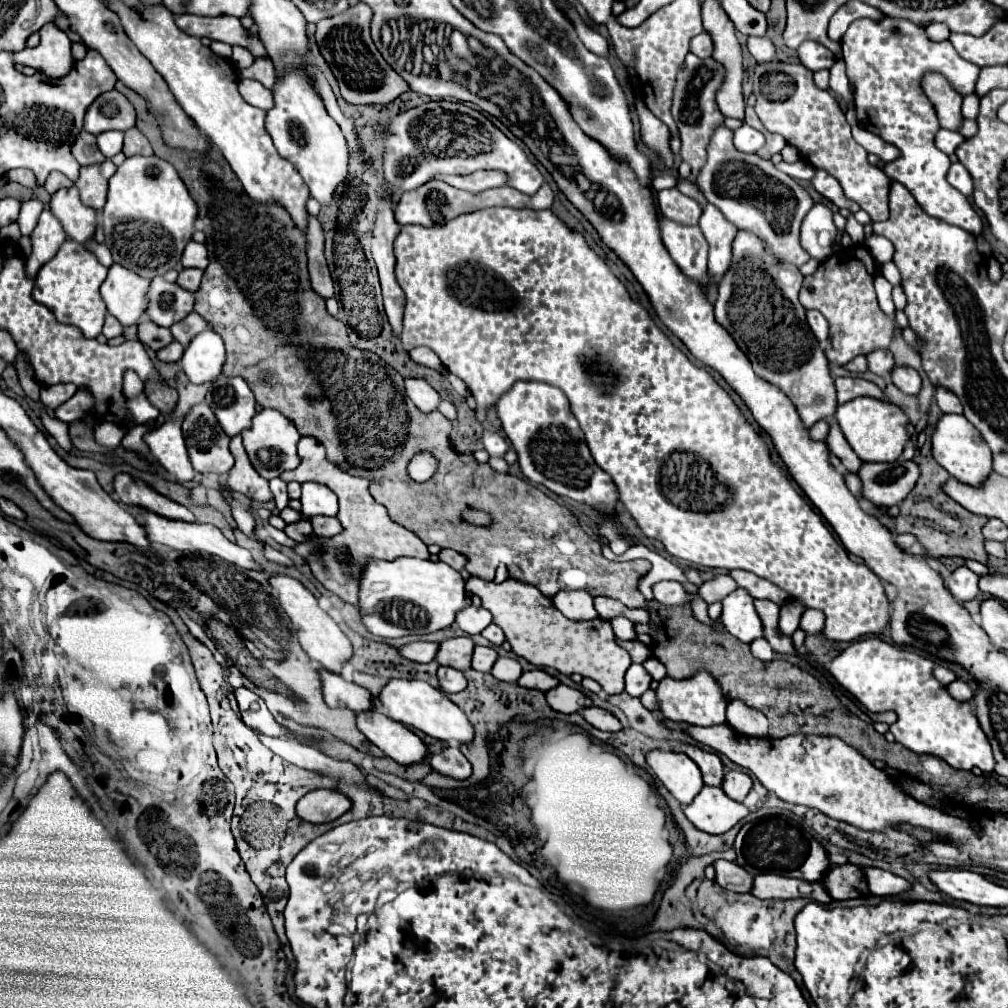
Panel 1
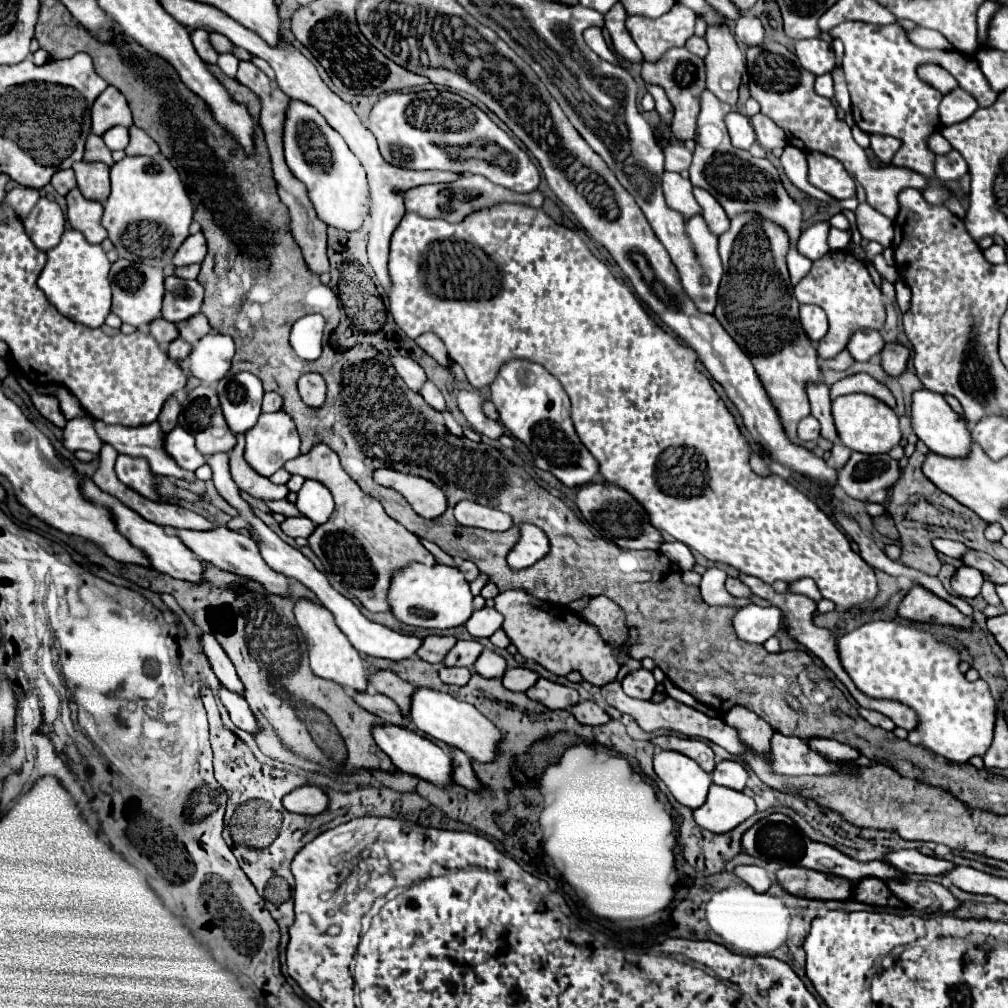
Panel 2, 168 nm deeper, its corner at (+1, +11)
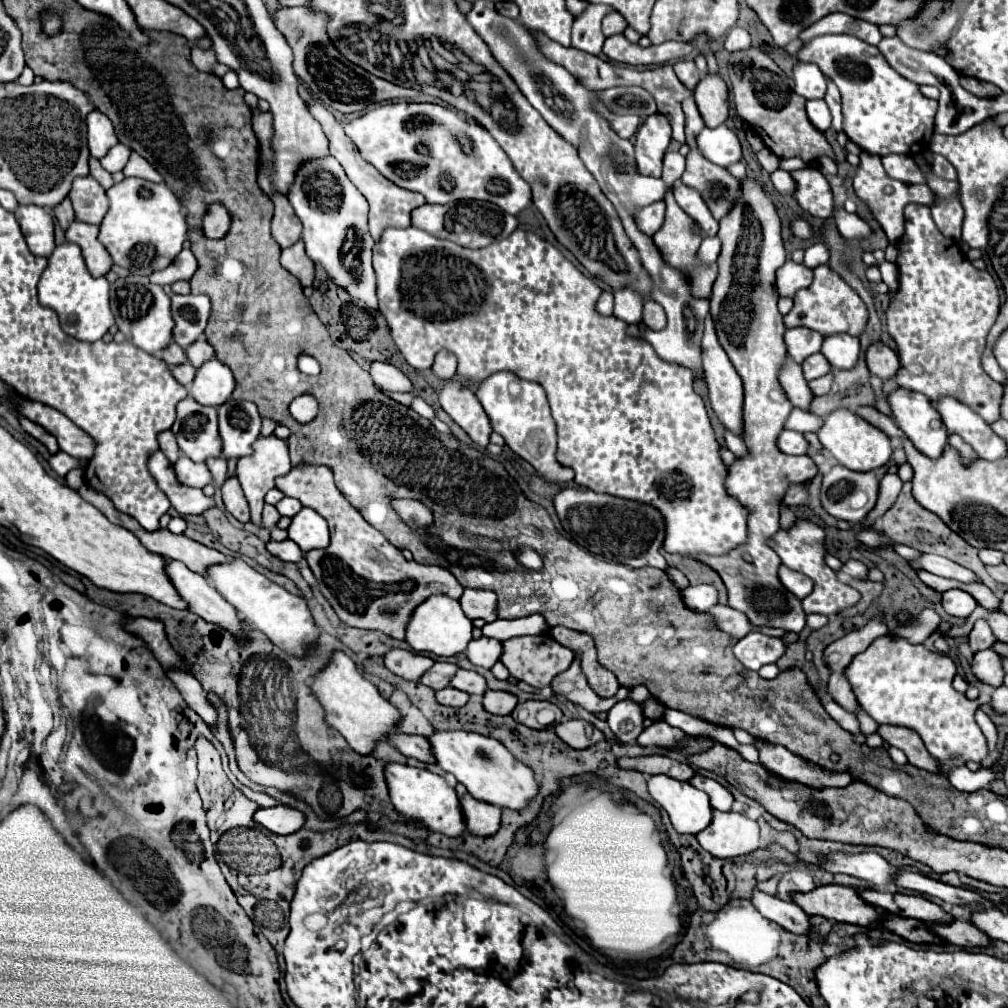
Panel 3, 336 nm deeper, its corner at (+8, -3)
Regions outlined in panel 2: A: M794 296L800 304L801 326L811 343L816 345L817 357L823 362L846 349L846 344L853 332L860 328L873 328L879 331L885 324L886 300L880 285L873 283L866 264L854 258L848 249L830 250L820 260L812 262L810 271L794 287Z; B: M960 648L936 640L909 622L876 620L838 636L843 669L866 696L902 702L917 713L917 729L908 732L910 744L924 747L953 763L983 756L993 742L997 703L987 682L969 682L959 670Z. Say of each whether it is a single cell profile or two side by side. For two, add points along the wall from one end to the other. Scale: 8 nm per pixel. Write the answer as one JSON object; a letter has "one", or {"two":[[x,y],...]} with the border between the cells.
{"A":{"two":[[800,305],[817,305],[826,316],[827,331],[815,344]]},"B":"one"}

